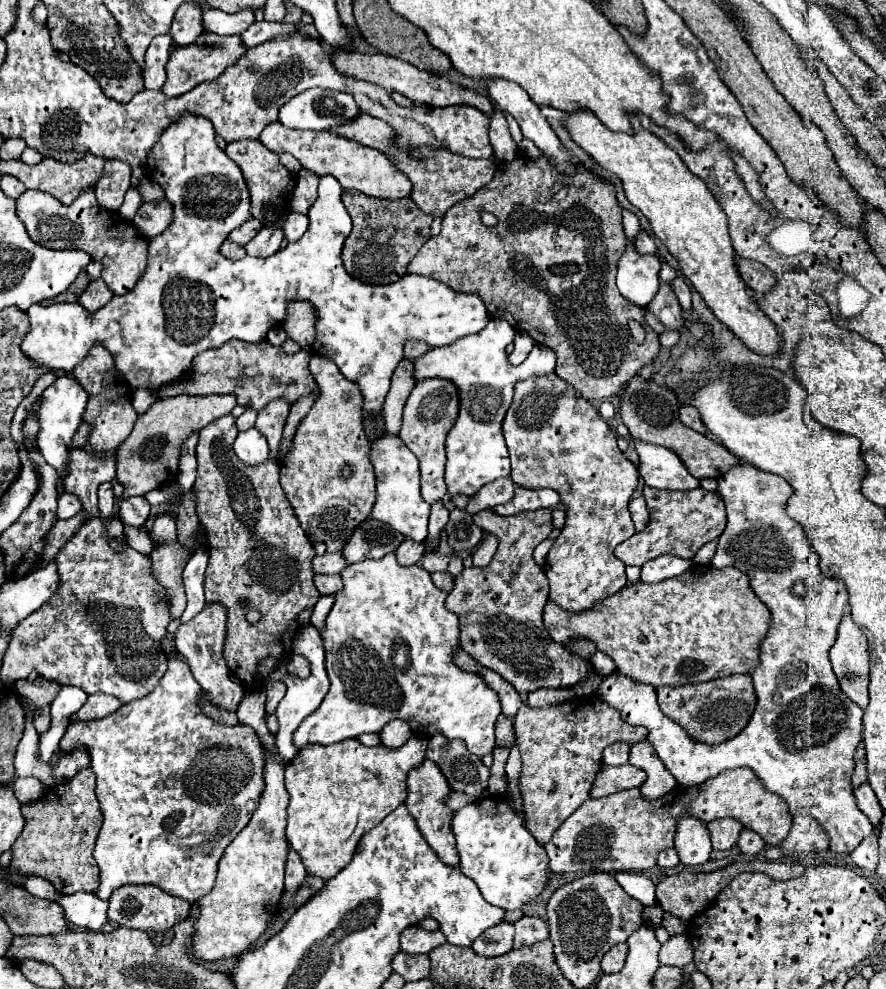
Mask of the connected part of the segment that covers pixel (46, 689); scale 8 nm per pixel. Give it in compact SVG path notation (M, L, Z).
M36 678L32 684L28 680L18 680L20 696L26 696L26 698L34 700L38 708L50 704L58 696L60 688L62 688L62 684L48 682L48 680L42 680L42 678Z

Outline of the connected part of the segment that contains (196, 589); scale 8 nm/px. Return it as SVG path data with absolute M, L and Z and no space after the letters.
M200 546L184 568L184 590L188 606L180 616L180 622L192 620L204 608L204 572L208 566L208 550Z

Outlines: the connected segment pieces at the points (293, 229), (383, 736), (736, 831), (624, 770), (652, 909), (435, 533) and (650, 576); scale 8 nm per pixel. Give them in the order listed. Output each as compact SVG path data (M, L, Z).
M290 212L284 222L284 236L288 242L296 242L306 230L308 230L309 220L307 215Z
M390 720L382 730L380 730L380 740L386 748L398 748L402 746L408 738L412 736L412 728L404 720Z
M720 818L720 820L708 822L708 830L710 830L712 846L716 850L728 850L736 844L742 832L742 824L736 818Z
M632 764L602 766L590 790L590 798L608 796L608 794L614 794L618 790L628 790L628 788L640 788L644 780L646 780L646 772Z
M654 904L654 906L644 906L642 910L642 918L644 918L644 924L650 926L650 928L658 928L660 922L662 922L662 906L660 904Z
M440 500L440 502L432 504L432 510L430 510L430 518L428 518L428 536L426 536L426 540L424 540L426 554L438 550L440 530L442 530L442 526L444 526L446 522L448 522L448 510L444 508L444 502Z
M658 556L648 560L642 566L642 582L660 582L664 578L672 578L691 568L691 559L676 556Z

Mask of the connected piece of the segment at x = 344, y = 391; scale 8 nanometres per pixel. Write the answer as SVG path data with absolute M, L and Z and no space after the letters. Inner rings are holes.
M314 354L310 360L310 372L320 386L320 398L312 406L312 410L304 416L304 420L298 424L292 448L280 462L280 484L286 492L286 498L294 506L296 518L304 530L304 534L314 544L316 554L328 554L328 552L340 552L344 544L348 542L352 530L356 524L364 522L370 516L370 510L374 506L374 472L372 464L368 460L368 438L362 428L362 394L356 384L344 380L336 364L332 360Z

